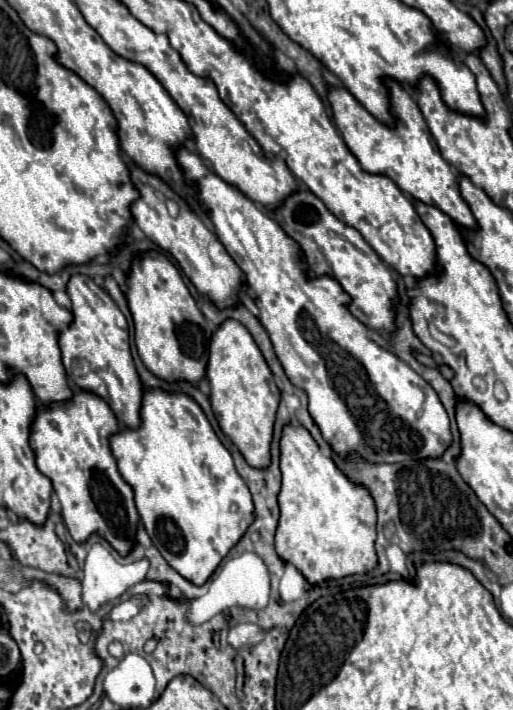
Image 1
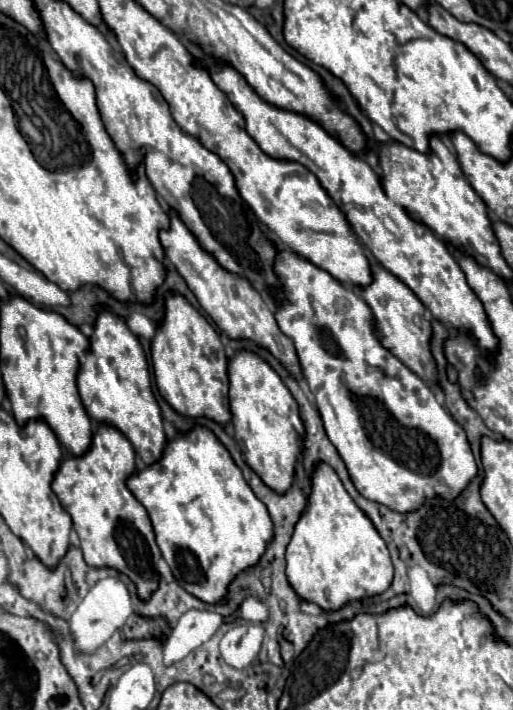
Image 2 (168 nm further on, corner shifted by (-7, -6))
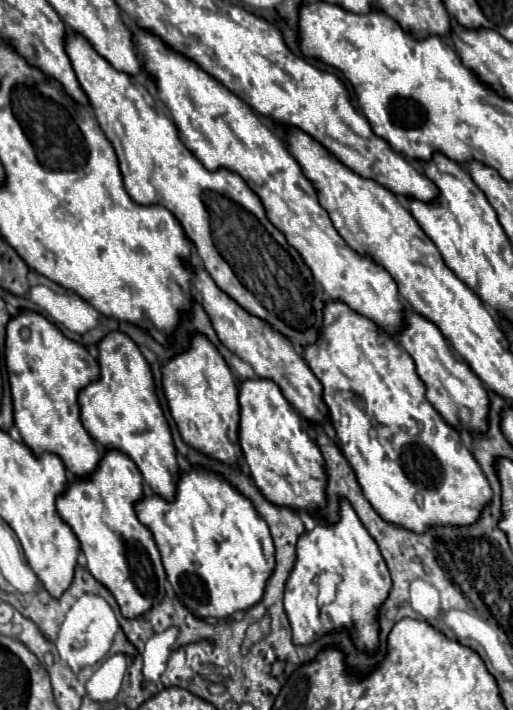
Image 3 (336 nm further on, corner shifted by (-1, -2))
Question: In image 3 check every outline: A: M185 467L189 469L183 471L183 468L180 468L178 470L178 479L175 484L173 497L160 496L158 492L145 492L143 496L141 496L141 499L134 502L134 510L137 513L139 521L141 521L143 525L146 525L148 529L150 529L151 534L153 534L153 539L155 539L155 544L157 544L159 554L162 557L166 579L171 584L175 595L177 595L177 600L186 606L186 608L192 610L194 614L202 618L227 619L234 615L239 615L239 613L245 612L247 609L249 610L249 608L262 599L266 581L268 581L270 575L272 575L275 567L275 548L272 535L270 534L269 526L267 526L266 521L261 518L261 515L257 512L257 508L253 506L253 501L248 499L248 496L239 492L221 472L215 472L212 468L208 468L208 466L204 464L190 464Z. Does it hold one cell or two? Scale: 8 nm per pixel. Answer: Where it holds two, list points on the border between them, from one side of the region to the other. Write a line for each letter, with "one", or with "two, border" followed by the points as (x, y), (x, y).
A: one

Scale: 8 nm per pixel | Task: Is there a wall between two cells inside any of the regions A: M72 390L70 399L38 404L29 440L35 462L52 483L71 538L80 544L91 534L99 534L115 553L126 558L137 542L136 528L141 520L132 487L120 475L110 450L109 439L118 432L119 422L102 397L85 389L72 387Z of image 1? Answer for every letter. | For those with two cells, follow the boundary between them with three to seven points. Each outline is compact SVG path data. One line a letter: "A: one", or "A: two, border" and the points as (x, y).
A: one

